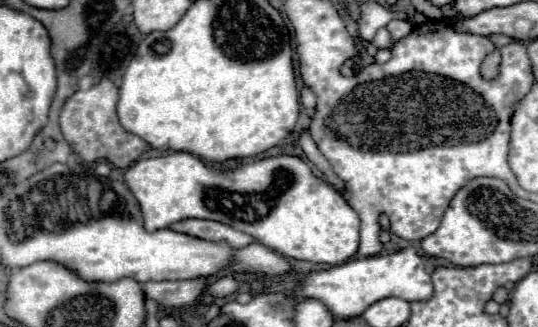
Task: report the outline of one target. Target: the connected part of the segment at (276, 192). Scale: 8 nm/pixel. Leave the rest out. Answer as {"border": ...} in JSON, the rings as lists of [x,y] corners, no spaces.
{"border":[[[175,152],[175,154],[167,154],[167,156],[157,156],[157,158],[147,158],[147,160],[137,160],[133,166],[129,166],[125,170],[125,184],[129,186],[129,190],[133,192],[133,196],[137,198],[139,202],[139,208],[141,208],[141,214],[143,214],[143,226],[145,230],[161,230],[161,228],[169,228],[173,222],[179,222],[179,220],[185,220],[185,218],[207,218],[207,220],[217,220],[217,222],[223,222],[223,224],[231,224],[233,228],[241,230],[241,232],[247,232],[251,234],[259,244],[265,244],[269,248],[273,248],[275,252],[281,252],[283,256],[287,258],[295,258],[295,260],[307,260],[307,262],[315,262],[315,264],[343,264],[345,260],[349,260],[351,256],[357,254],[357,248],[359,248],[359,216],[355,214],[355,210],[343,200],[343,196],[331,186],[327,184],[325,180],[317,178],[309,166],[301,160],[301,158],[295,158],[295,156],[273,156],[273,158],[263,158],[263,160],[257,160],[257,162],[249,162],[249,164],[241,164],[237,166],[235,170],[217,170],[213,166],[207,166],[203,160],[199,160],[197,156],[193,154],[187,154],[187,152]]]}

